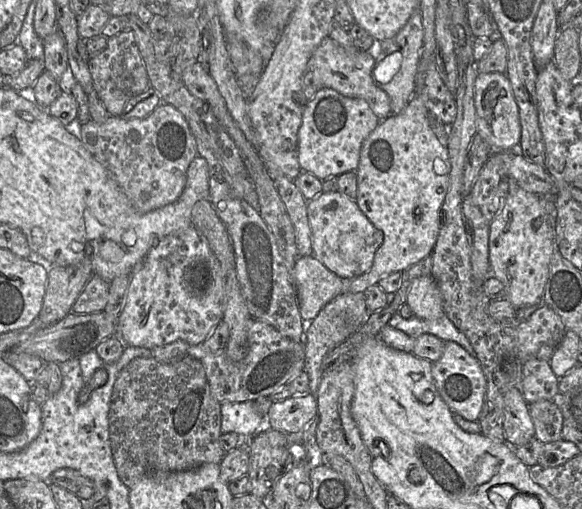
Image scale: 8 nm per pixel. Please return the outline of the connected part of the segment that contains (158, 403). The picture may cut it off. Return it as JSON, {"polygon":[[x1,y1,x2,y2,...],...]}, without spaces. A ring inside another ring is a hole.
{"polygon":[[190,356,170,363,154,358,133,359,120,371,114,383,108,420,115,467,128,488,151,473,185,471,204,463,219,464,226,454,219,444,221,403,211,395,203,365]]}

